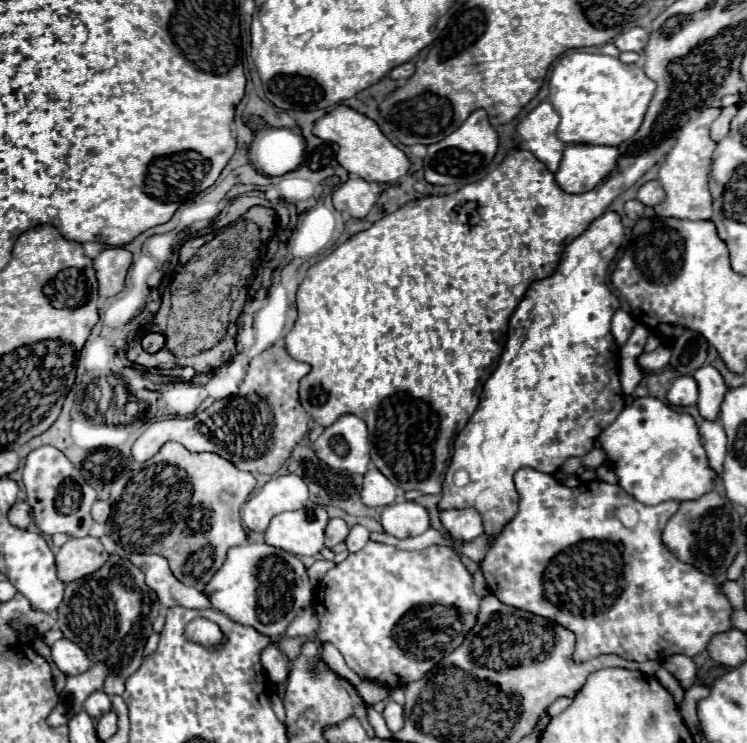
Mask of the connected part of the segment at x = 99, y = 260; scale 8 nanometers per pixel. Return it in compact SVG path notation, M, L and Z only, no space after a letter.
M109 247L95 257L93 267L97 271L99 295L113 297L123 291L125 277L131 267L131 253L123 247Z

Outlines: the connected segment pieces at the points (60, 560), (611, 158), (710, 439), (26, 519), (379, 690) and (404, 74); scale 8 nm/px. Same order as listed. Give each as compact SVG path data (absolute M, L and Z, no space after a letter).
M95 537L69 539L57 553L57 575L61 581L69 583L85 575L95 573L105 565L109 553Z
M567 145L555 179L567 193L585 193L595 189L615 169L617 159L617 147Z
M703 421L703 425L699 427L701 433L701 441L703 447L707 451L707 459L711 469L715 469L717 475L721 475L723 471L723 459L725 459L725 445L727 445L727 437L723 431L723 425L717 421Z
M15 501L15 505L9 509L9 521L11 525L19 527L19 529L27 529L31 523L31 507L27 505L27 501Z
M363 681L359 687L357 687L359 695L363 697L365 703L377 703L381 699L385 699L389 695L389 689L385 685L379 685L379 683L373 683L373 681Z
M409 61L409 63L403 63L403 65L395 67L395 69L389 73L389 77L391 77L391 79L409 79L409 77L413 75L413 71L415 71L415 63Z

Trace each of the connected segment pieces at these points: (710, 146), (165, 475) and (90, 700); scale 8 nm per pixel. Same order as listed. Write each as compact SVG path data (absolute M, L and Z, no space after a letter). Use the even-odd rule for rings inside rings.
M705 109L697 119L687 121L677 137L675 147L665 155L665 161L659 169L659 181L667 193L665 201L655 205L659 217L675 217L687 221L709 221L713 215L711 193L709 193L709 167L711 155L715 151L715 141L709 137L709 125L717 119L719 109Z
M165 443L161 451L145 463L131 467L131 475L119 495L115 495L109 527L117 535L117 543L125 551L157 553L169 561L169 567L177 579L185 585L203 587L215 571L223 565L227 549L245 541L239 509L255 489L255 477L247 471L239 471L227 459L215 453L191 453L179 443Z
M103 691L91 693L91 697L87 697L87 701L85 701L85 711L91 717L101 717L101 715L109 713L111 711L111 699L109 699L109 695L103 693Z

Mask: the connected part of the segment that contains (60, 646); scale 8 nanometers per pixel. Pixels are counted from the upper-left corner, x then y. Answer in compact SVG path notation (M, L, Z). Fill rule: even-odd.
M63 637L63 639L55 641L51 647L51 653L53 653L53 661L55 661L57 669L65 675L79 675L91 667L91 661L87 655L68 638Z

